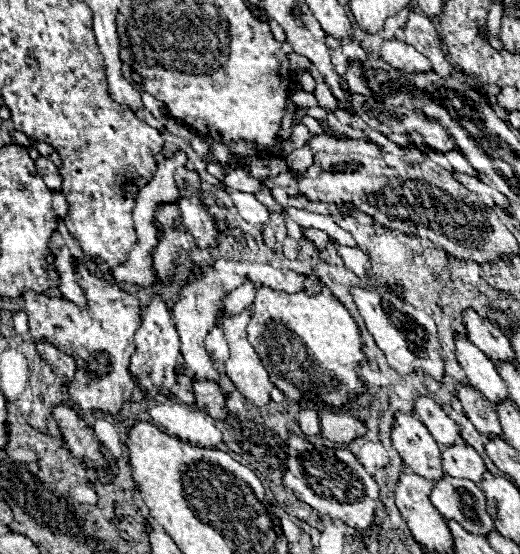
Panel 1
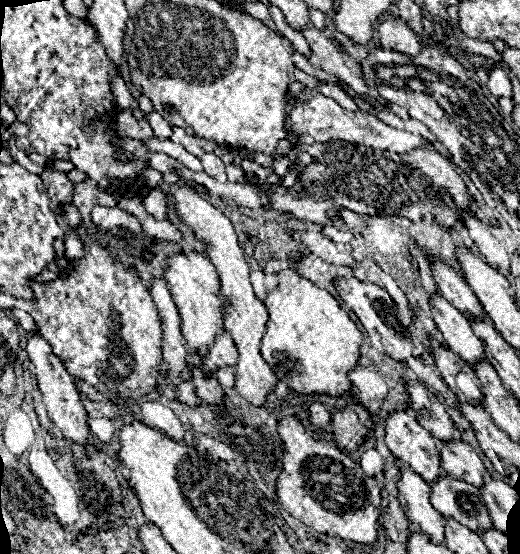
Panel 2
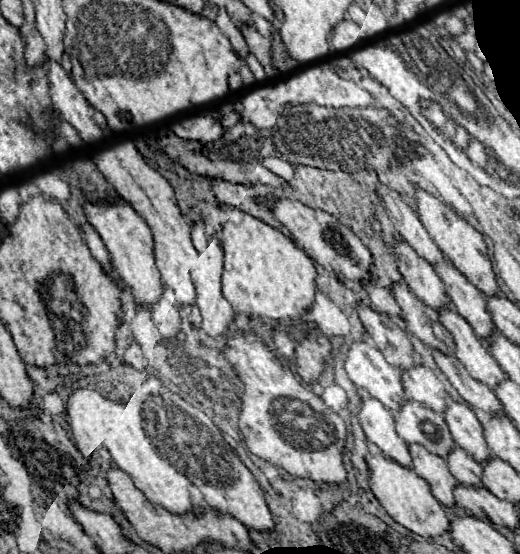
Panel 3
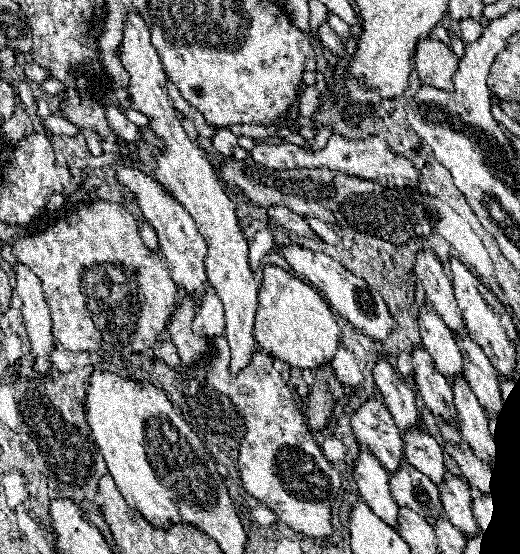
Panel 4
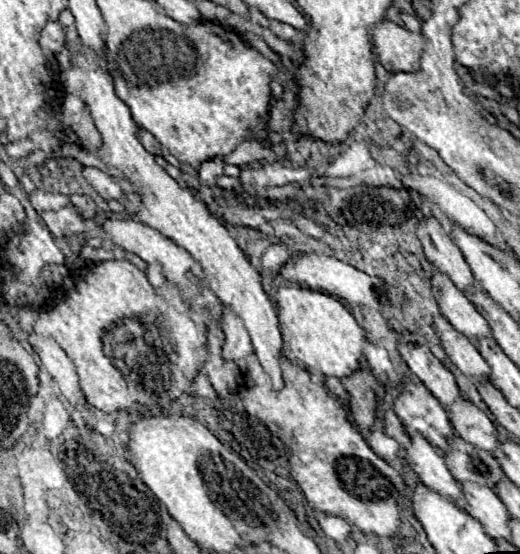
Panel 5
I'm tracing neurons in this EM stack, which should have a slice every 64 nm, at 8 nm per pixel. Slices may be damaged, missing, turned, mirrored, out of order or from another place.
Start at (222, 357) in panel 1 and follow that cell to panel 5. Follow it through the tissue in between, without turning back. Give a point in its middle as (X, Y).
(239, 344)

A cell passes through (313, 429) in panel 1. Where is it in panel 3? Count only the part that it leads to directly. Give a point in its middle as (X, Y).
(284, 344)

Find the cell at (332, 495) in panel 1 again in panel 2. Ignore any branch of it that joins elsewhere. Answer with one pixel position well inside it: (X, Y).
(320, 485)

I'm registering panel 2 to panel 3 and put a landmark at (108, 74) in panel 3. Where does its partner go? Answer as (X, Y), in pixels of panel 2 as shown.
(164, 71)

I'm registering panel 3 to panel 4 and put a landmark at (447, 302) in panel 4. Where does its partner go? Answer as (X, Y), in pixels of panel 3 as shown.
(411, 222)

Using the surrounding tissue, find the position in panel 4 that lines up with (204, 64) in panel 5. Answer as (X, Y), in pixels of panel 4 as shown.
(244, 33)

